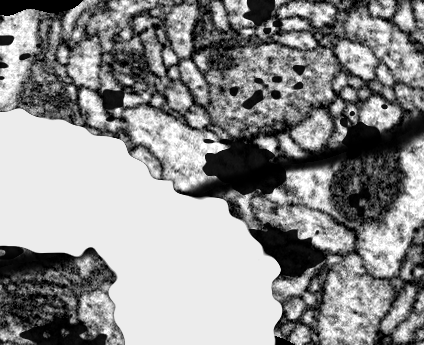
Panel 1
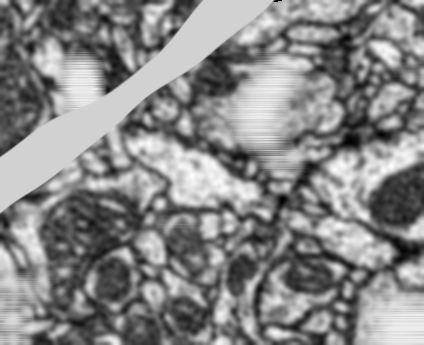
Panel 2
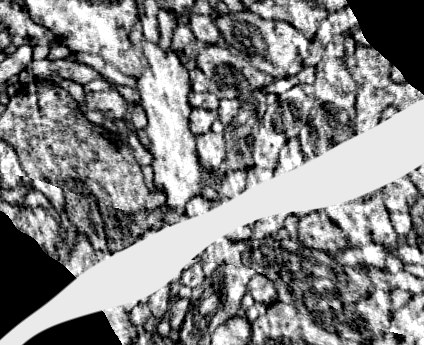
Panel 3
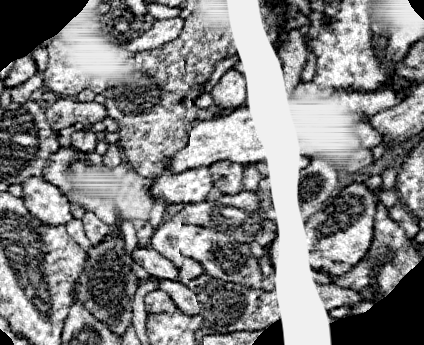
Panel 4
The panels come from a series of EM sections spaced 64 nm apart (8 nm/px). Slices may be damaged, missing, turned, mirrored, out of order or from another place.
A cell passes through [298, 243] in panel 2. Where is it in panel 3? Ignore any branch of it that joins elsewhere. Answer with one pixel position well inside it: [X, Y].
[205, 31]

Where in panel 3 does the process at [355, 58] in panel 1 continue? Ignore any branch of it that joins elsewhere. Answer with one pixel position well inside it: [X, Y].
[13, 65]

